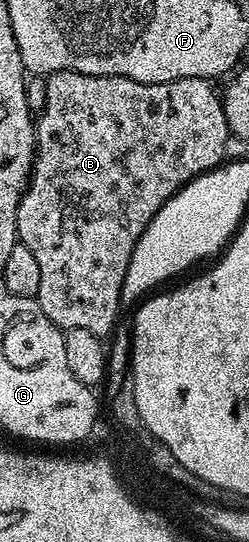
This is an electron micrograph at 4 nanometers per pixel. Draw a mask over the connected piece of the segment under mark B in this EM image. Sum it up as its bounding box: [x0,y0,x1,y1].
[16,70,232,338]

